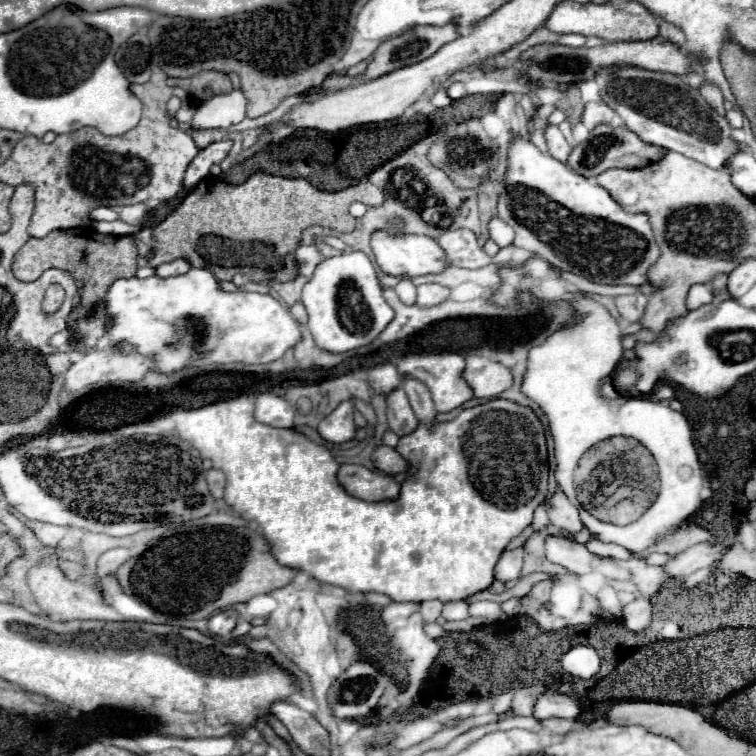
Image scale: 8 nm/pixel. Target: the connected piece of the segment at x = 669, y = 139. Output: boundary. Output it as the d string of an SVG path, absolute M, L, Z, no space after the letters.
M602 69L596 83L600 85L604 103L608 103L642 141L682 153L710 169L726 171L730 157L742 151L742 145L730 135L730 123L704 101L698 89L684 85L678 77L668 79L668 75L670 73L644 69Z

